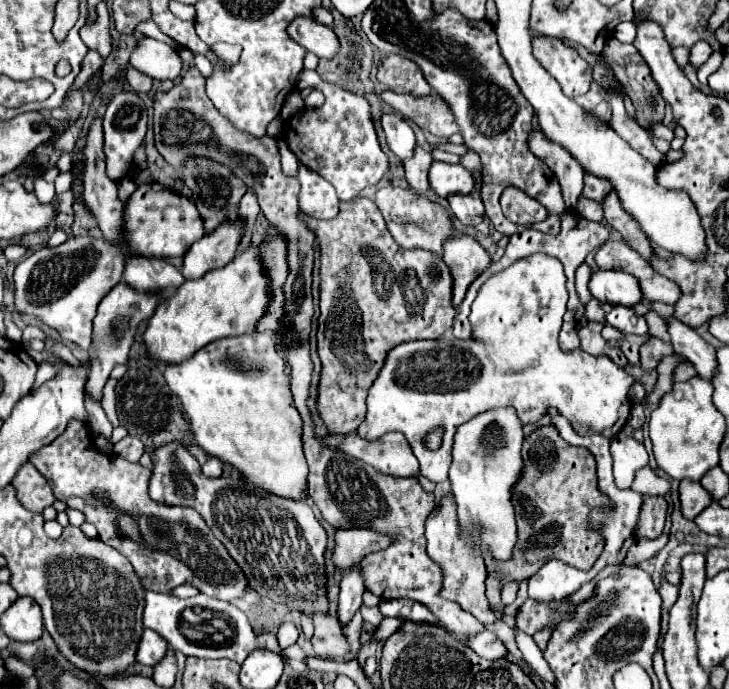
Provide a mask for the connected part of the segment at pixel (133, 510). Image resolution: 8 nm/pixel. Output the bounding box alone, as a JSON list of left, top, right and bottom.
[28,421,248,601]

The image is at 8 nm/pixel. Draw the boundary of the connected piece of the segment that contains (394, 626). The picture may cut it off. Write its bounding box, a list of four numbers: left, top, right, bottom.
[370,617,404,643]

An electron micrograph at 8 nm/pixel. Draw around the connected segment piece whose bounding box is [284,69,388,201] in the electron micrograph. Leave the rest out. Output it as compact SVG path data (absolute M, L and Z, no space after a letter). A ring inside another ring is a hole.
M304 69L298 83L298 87L314 87L326 97L322 107L304 109L284 123L286 143L300 159L300 163L330 181L342 201L356 197L364 187L376 185L388 171L388 157L378 145L368 101L350 91L344 91L338 85L322 81L316 71Z

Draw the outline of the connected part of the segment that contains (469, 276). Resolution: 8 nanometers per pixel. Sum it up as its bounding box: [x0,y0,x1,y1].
[442,235,492,307]

